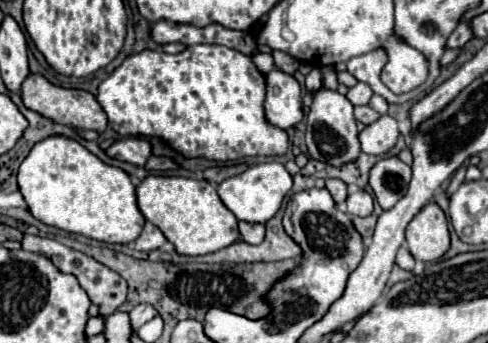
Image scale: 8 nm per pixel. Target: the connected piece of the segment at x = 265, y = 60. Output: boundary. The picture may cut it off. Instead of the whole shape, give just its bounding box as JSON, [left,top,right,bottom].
[253,54,275,74]

